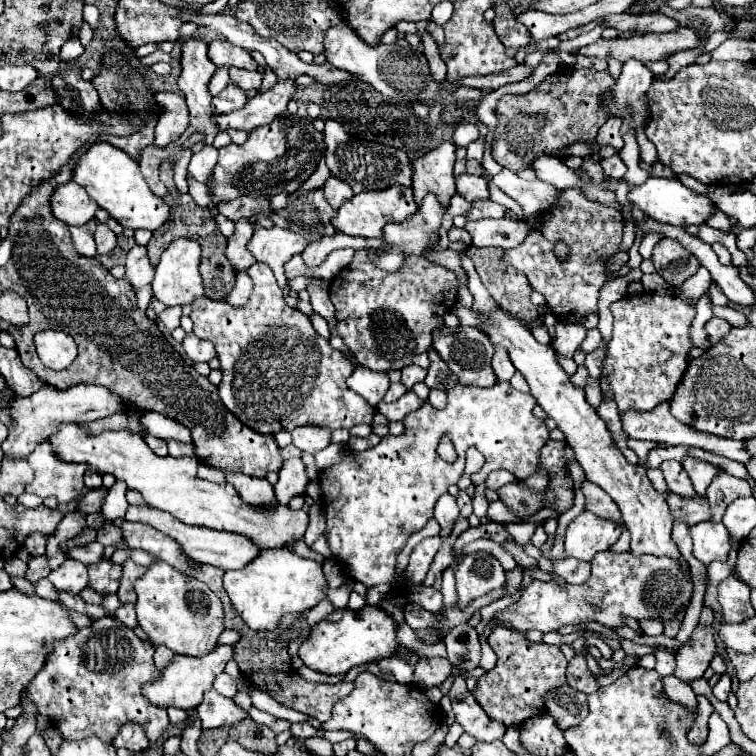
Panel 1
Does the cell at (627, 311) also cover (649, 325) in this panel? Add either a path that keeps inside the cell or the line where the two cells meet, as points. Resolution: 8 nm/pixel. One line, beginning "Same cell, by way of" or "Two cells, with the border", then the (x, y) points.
Same cell, by way of (639, 314)

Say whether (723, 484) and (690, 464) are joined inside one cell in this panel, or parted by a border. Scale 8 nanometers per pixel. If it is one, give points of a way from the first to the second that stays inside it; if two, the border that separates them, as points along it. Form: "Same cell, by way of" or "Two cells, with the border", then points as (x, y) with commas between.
Two cells, with the border (705, 495), (707, 488), (711, 485), (711, 482), (720, 474), (720, 471), (722, 469)

